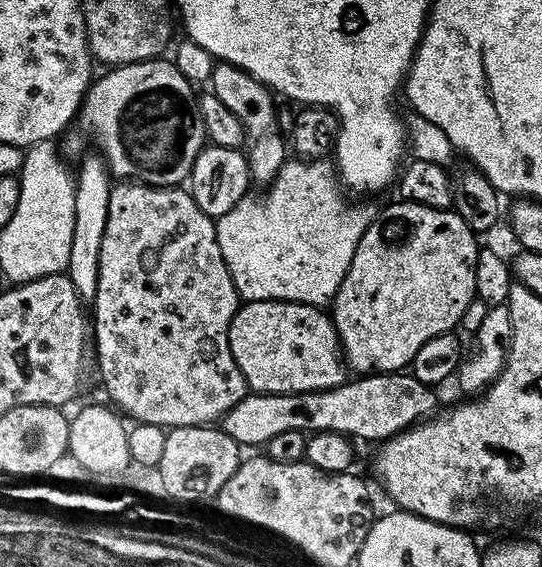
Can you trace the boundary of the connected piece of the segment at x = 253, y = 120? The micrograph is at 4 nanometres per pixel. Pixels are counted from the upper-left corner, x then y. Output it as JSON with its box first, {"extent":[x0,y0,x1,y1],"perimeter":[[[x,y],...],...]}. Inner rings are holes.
{"extent":[208,62,287,184],"perimeter":[[[217,62],[214,65],[208,80],[211,93],[231,112],[235,112],[235,120],[243,124],[245,144],[243,153],[249,160],[249,177],[254,183],[268,184],[275,180],[279,168],[287,160],[287,138],[284,133],[277,131],[277,106],[275,95],[269,87],[263,85],[255,76],[251,76],[238,66],[232,66],[229,62]]]}

